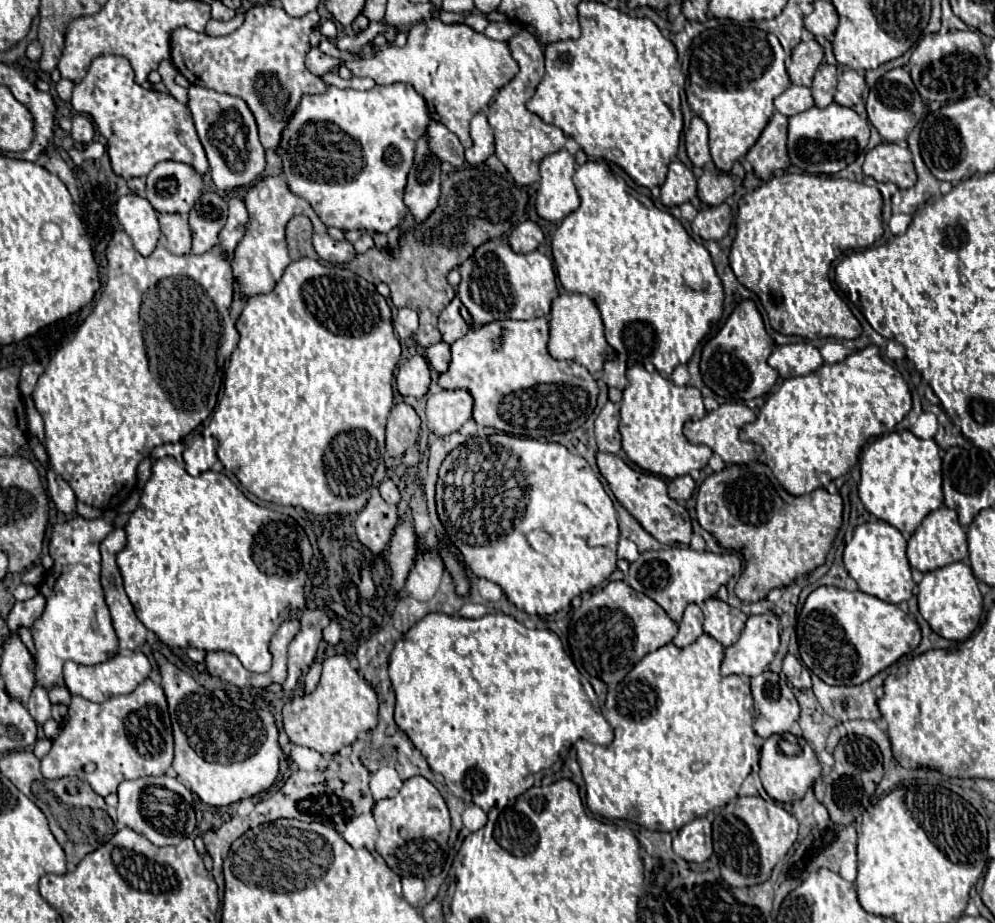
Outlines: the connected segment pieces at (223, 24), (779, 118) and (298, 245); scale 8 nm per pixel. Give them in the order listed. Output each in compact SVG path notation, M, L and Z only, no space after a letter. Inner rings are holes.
M239 11L233 19L229 19L229 21L215 21L215 19L211 19L209 23L207 23L207 29L205 29L205 33L207 35L229 35L229 33L233 33L235 29L239 29L241 25L243 25L243 21L245 21L245 11Z
M775 113L767 127L763 129L757 143L747 153L747 159L753 165L753 171L757 177L765 179L777 171L785 169L787 165L787 117L781 113Z
M297 215L287 223L287 243L289 243L289 255L293 261L301 257L319 259L311 243L311 233L313 233L311 221L305 215Z

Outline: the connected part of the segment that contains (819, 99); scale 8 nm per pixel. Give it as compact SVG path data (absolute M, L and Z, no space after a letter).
M821 63L817 67L817 73L813 77L813 85L811 85L811 93L815 99L815 105L819 109L825 109L827 105L833 103L833 95L835 95L835 85L837 85L837 71L833 65L829 63Z

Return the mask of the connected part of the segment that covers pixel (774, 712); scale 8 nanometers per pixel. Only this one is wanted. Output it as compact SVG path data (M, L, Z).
M763 671L761 675L751 677L751 693L757 711L753 723L755 733L763 739L775 733L789 733L801 711L787 679L773 671Z

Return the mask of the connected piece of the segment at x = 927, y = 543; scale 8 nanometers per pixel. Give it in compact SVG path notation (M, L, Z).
M939 507L937 511L929 513L921 525L917 527L917 531L911 535L909 543L907 543L907 559L909 565L921 573L927 571L935 571L939 567L945 567L949 563L955 561L967 561L967 537L963 527L957 521L955 511L951 511L949 507Z

